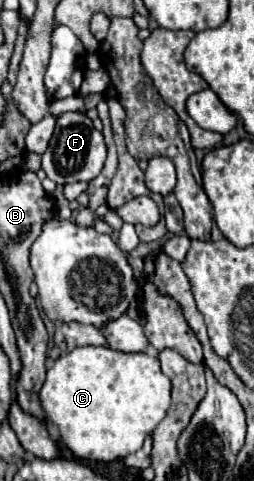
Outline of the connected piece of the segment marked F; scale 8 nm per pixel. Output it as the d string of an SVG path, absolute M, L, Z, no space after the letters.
M64 112L56 118L56 130L48 144L48 150L42 154L42 170L56 184L72 182L90 182L96 178L106 160L106 144L102 132L92 126L92 120L84 112Z

